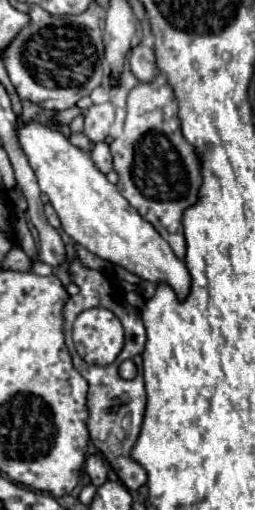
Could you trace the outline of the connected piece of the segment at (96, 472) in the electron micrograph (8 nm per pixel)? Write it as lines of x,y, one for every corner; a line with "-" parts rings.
88,456
86,458
86,472
92,478
94,486
102,486
106,482
106,464
100,456

